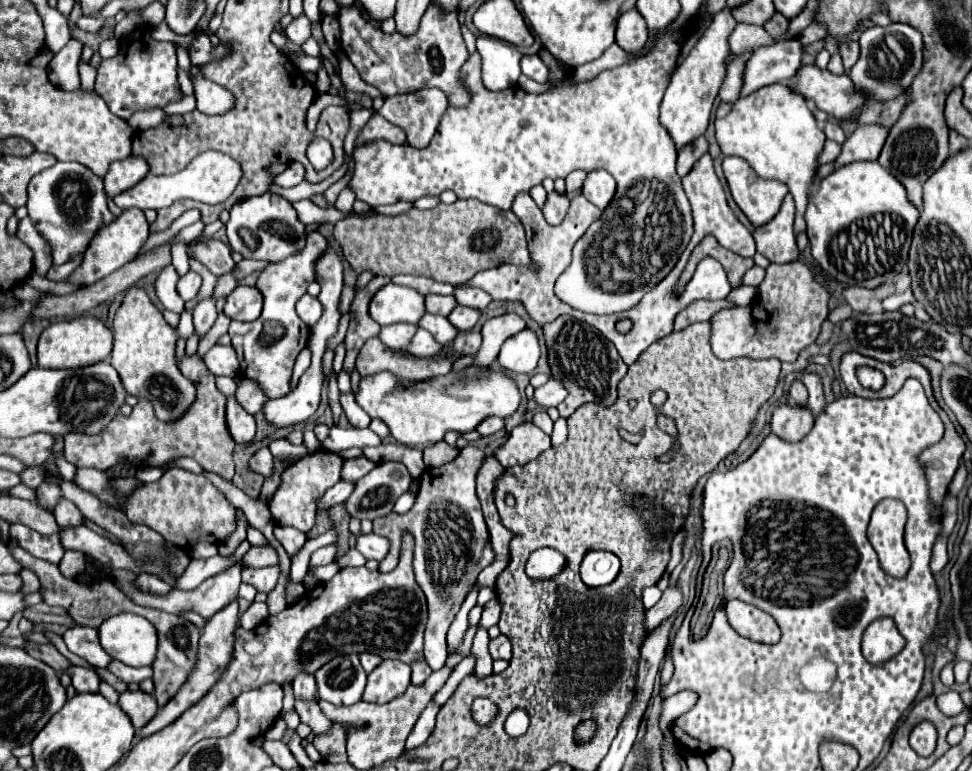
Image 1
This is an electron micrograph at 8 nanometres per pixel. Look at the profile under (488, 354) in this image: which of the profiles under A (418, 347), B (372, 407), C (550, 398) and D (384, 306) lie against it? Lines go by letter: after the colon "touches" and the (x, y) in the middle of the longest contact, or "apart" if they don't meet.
A: apart
B: touches (481, 366)
C: apart
D: apart

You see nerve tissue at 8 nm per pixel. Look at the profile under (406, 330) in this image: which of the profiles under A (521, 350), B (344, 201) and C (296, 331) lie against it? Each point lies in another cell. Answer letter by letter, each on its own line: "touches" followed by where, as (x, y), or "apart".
A: apart
B: apart
C: apart

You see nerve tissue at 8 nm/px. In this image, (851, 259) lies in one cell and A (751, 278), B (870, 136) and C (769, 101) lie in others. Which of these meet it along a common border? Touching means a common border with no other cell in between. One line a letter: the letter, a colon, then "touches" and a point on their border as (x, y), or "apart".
A: apart
B: touches (855, 161)
C: touches (807, 205)

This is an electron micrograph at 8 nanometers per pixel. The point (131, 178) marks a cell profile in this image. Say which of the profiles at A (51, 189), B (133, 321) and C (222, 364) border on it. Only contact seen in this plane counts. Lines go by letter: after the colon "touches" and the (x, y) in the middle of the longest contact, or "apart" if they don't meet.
A: touches (104, 188)
B: apart
C: apart

